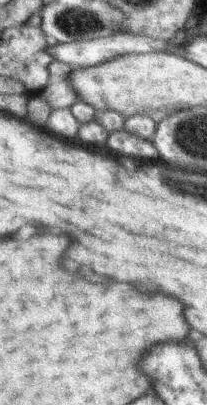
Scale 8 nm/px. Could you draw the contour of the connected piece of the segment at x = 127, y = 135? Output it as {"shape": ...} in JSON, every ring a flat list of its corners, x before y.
{"shape":[[125,128,110,132,106,141,107,149,115,153,137,157,137,159,157,159,159,157,156,145,148,139,127,131]]}

